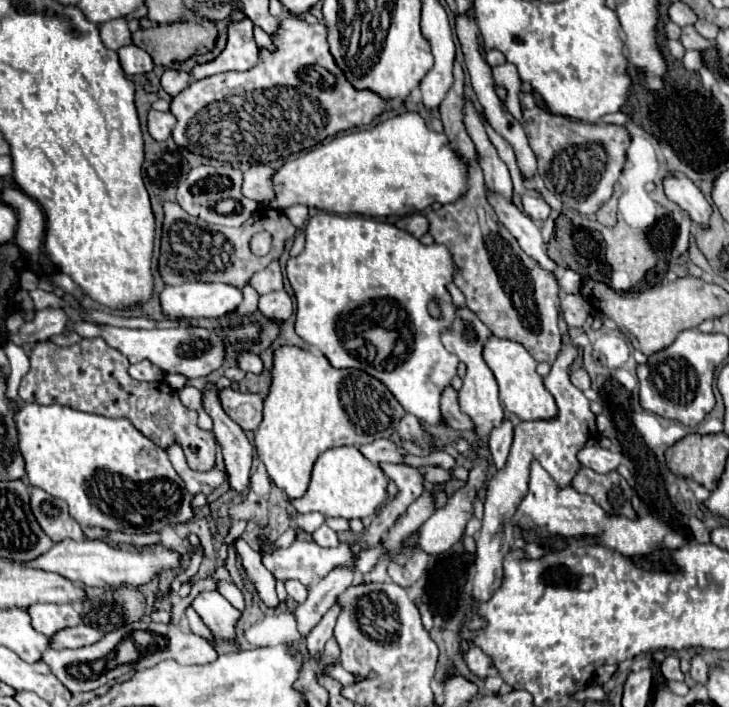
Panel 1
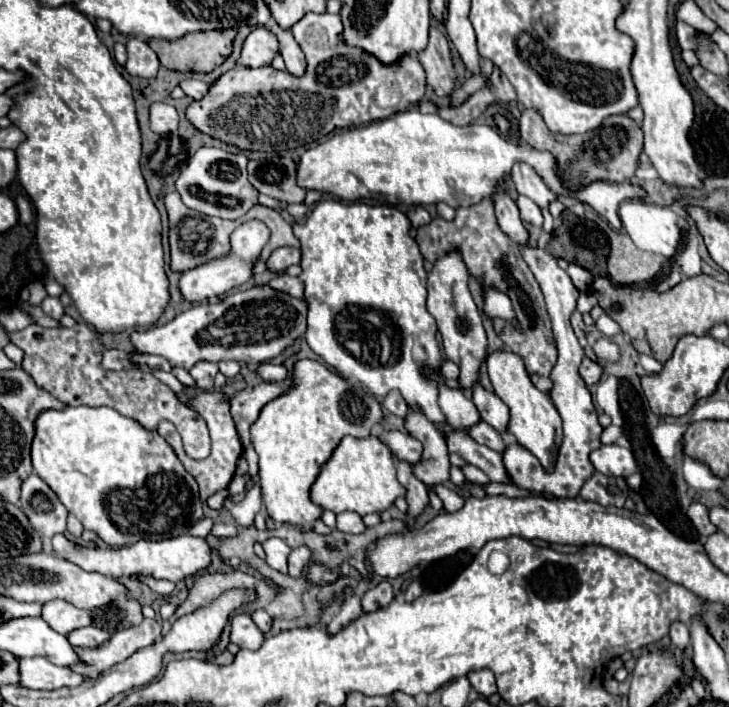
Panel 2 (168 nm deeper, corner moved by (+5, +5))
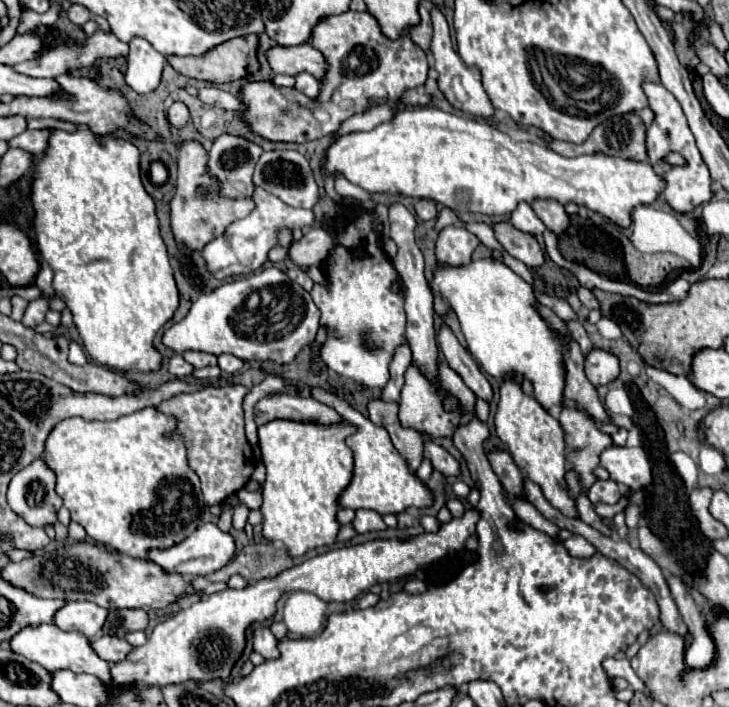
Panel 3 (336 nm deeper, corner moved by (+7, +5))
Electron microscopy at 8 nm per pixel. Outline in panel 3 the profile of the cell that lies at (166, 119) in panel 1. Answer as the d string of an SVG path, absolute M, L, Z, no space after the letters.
M176 101L170 111L168 111L168 121L174 125L174 127L184 127L188 121L190 121L190 113L188 113L188 107L180 101Z

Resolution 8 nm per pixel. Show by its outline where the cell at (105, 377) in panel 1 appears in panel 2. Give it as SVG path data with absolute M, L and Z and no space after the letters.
M36 323L26 329L10 333L10 341L24 351L22 369L34 377L40 389L46 389L52 397L64 405L88 405L88 407L112 407L122 415L136 419L144 429L154 431L160 421L172 421L184 441L188 457L204 459L210 455L210 435L206 421L184 405L164 383L152 373L142 371L108 371L102 367L104 343L94 329L86 323L76 323L72 329L44 329Z

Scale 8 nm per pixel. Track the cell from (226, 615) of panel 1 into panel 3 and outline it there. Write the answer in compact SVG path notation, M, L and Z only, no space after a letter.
M260 627L254 631L254 651L258 651L266 659L280 657L278 651L278 639L270 633L268 627Z

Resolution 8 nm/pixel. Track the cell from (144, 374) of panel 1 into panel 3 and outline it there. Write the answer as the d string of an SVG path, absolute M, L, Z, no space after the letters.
M174 355L170 361L168 361L168 371L174 375L174 377L190 377L194 367L188 365L182 355Z

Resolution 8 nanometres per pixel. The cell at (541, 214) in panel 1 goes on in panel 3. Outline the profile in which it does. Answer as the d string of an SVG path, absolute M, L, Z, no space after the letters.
M520 203L516 207L516 211L510 215L510 223L514 229L524 231L524 233L532 233L532 235L542 235L546 231L544 223L536 217L536 213L532 211L532 207L528 203Z

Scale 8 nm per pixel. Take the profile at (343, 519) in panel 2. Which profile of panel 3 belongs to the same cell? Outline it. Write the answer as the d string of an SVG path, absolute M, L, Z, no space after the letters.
M358 509L352 523L354 523L354 527L356 527L358 533L386 529L386 523L382 521L382 515L376 513L376 511L368 511L368 509Z

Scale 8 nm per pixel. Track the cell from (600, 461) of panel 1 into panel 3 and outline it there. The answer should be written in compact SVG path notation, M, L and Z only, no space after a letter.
M608 447L600 455L600 465L624 487L642 489L652 483L652 465L642 447Z

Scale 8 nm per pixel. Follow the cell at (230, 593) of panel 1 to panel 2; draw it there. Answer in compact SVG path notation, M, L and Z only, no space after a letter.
M256 609L252 615L250 615L252 619L254 619L254 623L258 625L258 629L262 631L262 633L266 633L268 629L270 629L270 623L272 623L272 617L264 611L264 609Z

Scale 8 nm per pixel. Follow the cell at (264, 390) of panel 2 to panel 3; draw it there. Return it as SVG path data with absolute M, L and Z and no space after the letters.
M276 395L264 397L254 407L256 423L264 425L274 419L288 419L288 421L312 421L320 425L334 425L340 423L342 417L328 405L302 395Z

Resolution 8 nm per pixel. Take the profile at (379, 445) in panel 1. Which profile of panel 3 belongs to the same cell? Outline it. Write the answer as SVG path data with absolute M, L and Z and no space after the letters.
M424 435L424 457L428 457L434 465L434 469L438 469L440 473L444 473L446 477L458 477L460 475L460 461L454 459L446 449L438 447L436 443L432 443L426 435Z

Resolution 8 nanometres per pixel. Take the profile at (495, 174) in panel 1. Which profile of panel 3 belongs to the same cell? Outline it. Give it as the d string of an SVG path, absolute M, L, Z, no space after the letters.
M508 221L496 223L494 233L496 233L496 239L500 241L500 245L512 257L520 259L528 267L540 267L544 263L544 251L542 251L542 247L538 245L538 241L532 235L514 229Z

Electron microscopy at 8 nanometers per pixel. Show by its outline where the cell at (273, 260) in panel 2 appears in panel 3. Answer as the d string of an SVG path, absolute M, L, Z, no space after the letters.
M316 225L298 243L292 243L290 261L300 267L312 267L312 265L320 267L326 263L332 245L334 245L334 235Z

